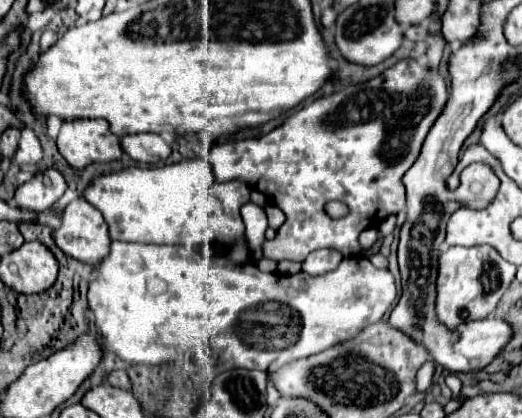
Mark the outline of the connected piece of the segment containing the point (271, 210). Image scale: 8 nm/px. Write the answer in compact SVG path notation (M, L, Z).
M266 205L264 209L268 218L269 227L277 230L286 220L284 213L275 205Z

